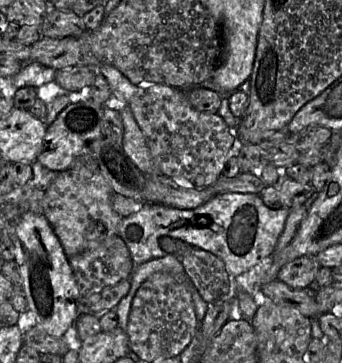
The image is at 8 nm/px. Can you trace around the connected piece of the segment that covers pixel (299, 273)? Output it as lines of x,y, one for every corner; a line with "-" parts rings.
304,255
284,265
277,280
295,289
311,289
320,267
317,256

